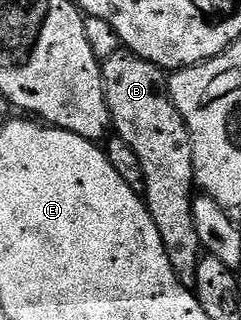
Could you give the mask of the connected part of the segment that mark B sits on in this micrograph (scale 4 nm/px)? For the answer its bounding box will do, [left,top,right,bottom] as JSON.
[101,48,204,289]

